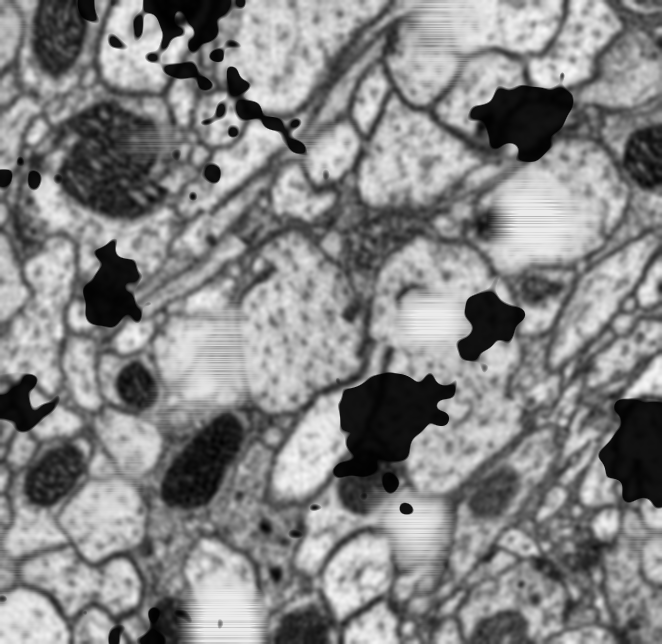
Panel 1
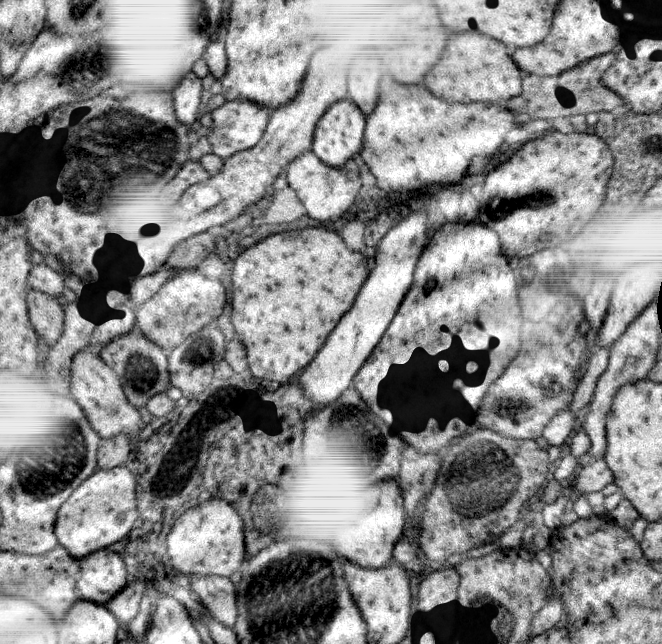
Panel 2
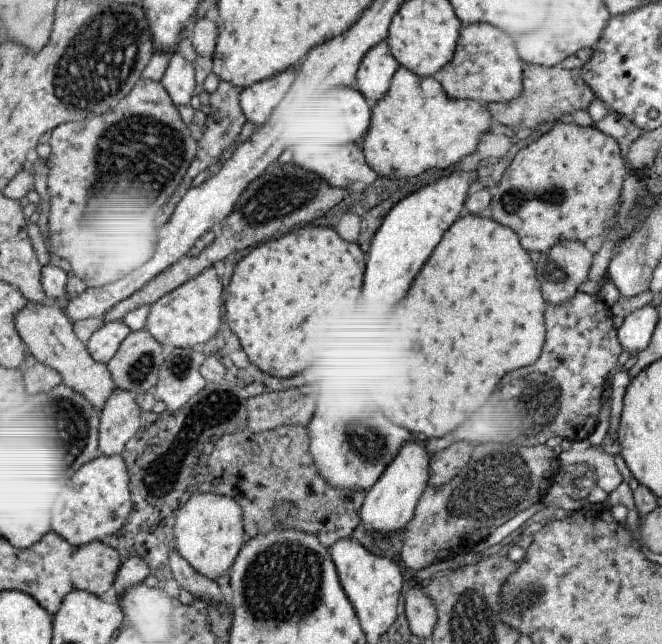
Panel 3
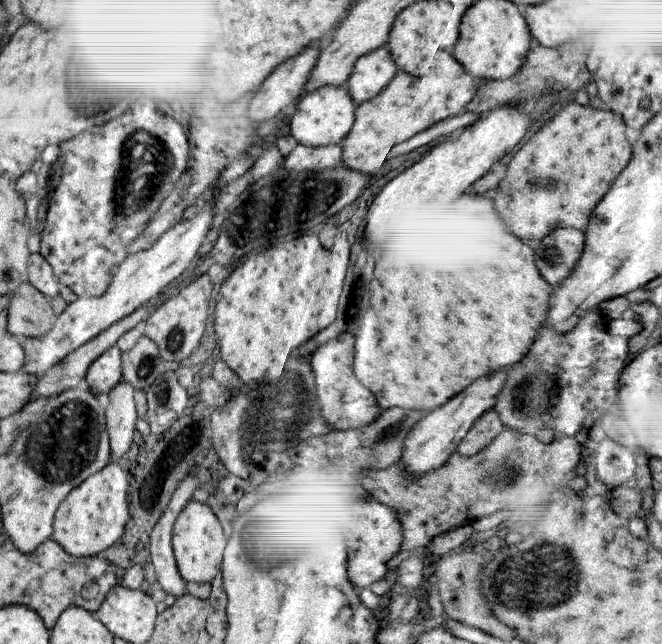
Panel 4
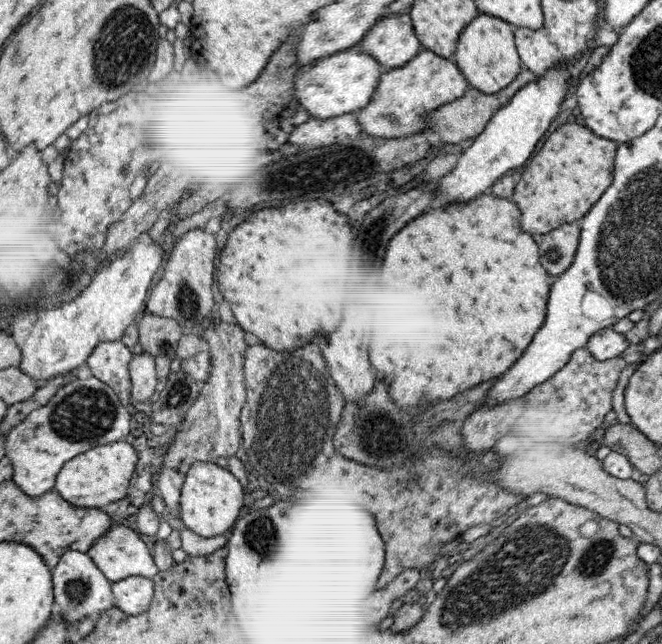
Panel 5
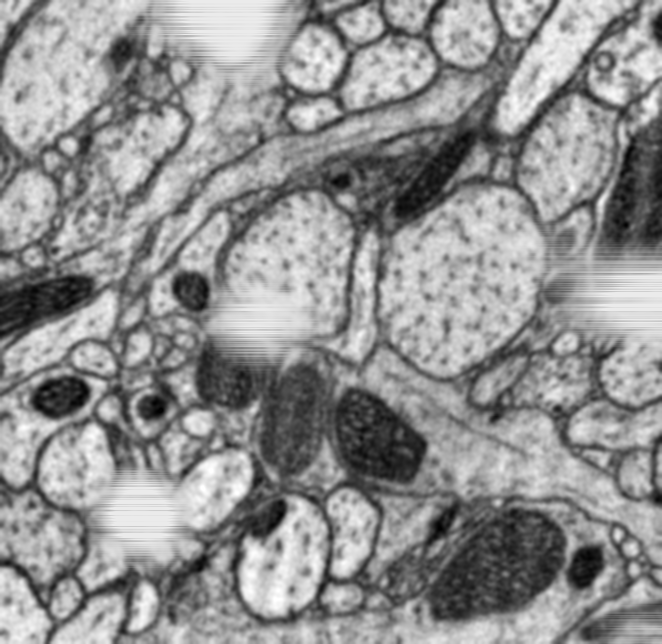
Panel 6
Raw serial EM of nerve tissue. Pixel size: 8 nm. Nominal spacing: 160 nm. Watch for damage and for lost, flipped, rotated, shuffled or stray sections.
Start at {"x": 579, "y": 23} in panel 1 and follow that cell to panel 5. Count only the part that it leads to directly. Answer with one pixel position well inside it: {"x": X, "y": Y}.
{"x": 565, "y": 29}

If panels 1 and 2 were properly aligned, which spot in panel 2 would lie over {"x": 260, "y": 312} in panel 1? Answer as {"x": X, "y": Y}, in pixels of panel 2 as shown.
{"x": 257, "y": 295}

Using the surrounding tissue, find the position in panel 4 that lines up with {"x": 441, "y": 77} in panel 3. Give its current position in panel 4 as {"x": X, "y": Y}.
{"x": 455, "y": 63}

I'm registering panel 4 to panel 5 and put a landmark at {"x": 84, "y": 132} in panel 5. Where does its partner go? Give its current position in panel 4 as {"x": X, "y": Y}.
{"x": 75, "y": 150}

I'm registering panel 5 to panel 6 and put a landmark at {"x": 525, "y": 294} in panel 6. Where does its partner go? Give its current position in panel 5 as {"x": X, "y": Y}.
{"x": 528, "y": 297}

